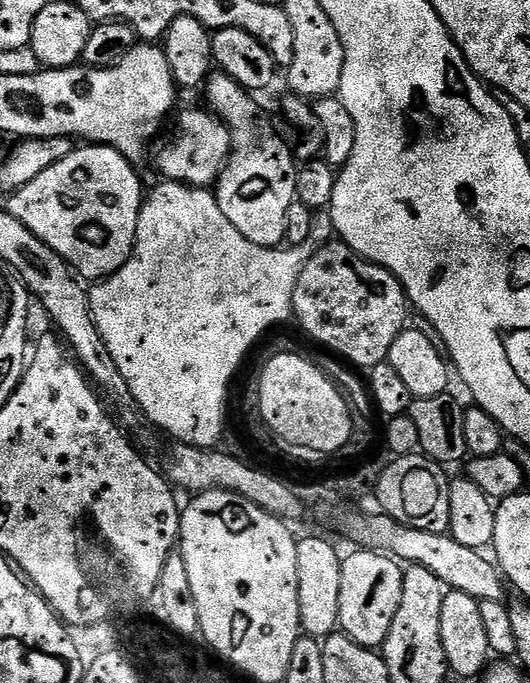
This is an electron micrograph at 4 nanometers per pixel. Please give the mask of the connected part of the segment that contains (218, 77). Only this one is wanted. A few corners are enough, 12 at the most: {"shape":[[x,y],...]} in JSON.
{"shape":[[209,75],[232,138],[214,185],[250,242],[281,247],[297,200],[293,149],[257,97]]}

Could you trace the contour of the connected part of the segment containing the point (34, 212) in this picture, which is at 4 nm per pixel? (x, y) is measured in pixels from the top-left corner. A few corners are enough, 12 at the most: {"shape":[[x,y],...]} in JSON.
{"shape":[[80,147],[6,211],[85,281],[136,244],[146,192],[117,148]]}

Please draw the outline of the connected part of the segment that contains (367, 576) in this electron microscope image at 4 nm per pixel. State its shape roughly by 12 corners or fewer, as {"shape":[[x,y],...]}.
{"shape":[[352,550],[342,560],[340,628],[373,650],[390,634],[404,568]]}

